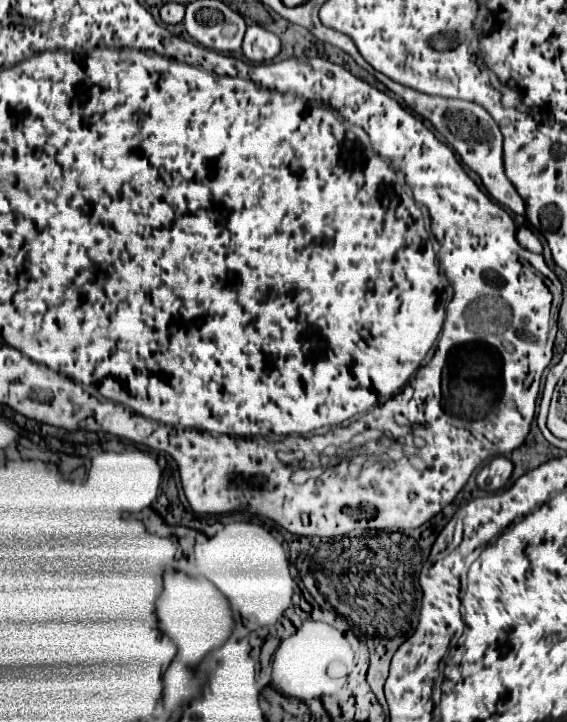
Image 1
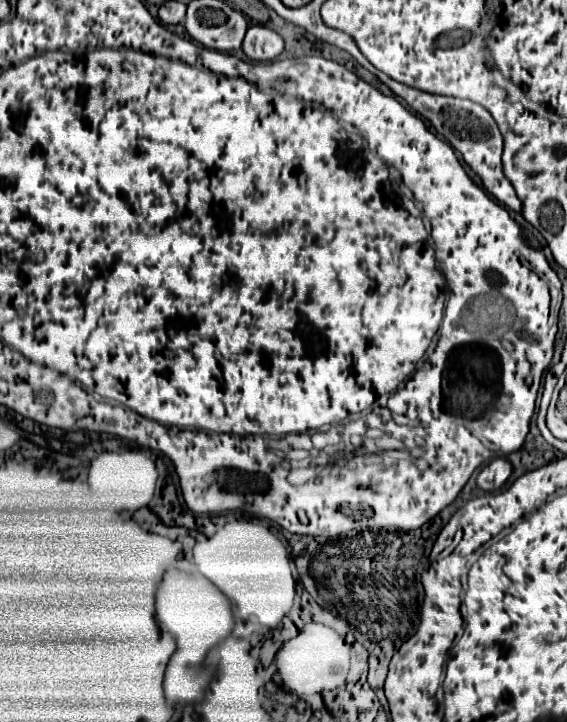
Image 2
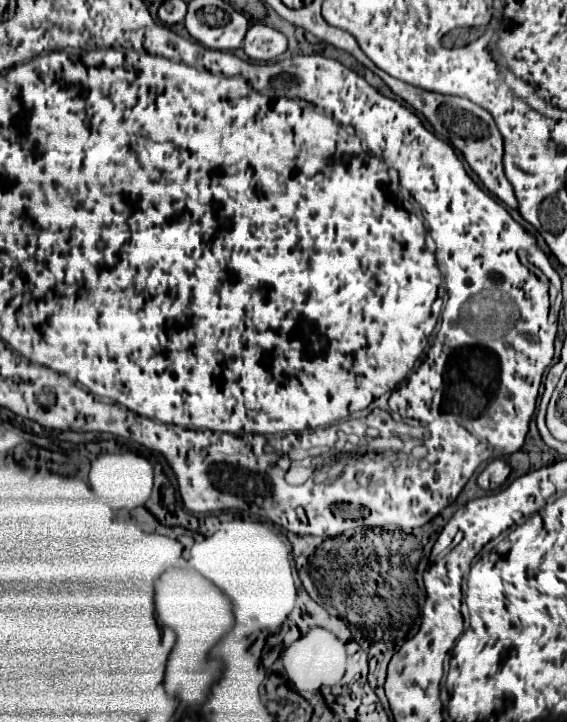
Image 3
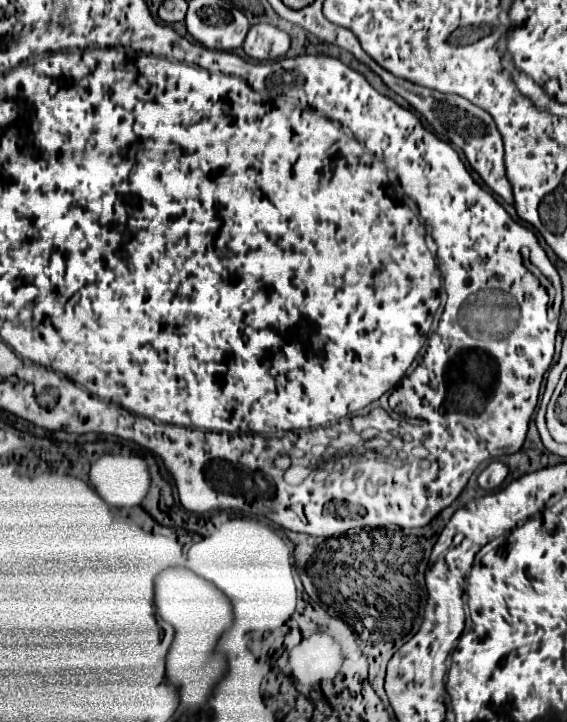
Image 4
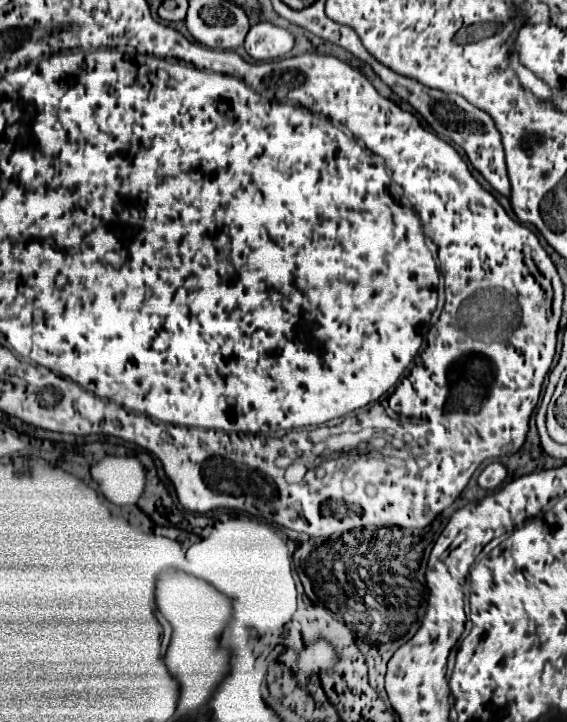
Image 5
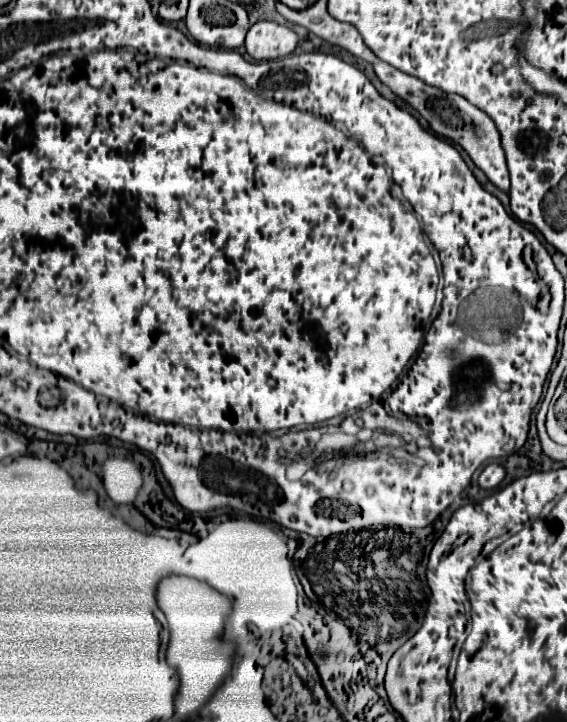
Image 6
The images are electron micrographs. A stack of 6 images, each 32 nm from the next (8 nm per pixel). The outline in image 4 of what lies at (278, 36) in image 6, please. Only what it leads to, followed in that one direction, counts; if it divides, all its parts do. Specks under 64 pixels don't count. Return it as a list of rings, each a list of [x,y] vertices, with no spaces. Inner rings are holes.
[[[254,24],[244,40],[244,52],[257,61],[273,61],[290,50],[290,36],[272,24]]]

